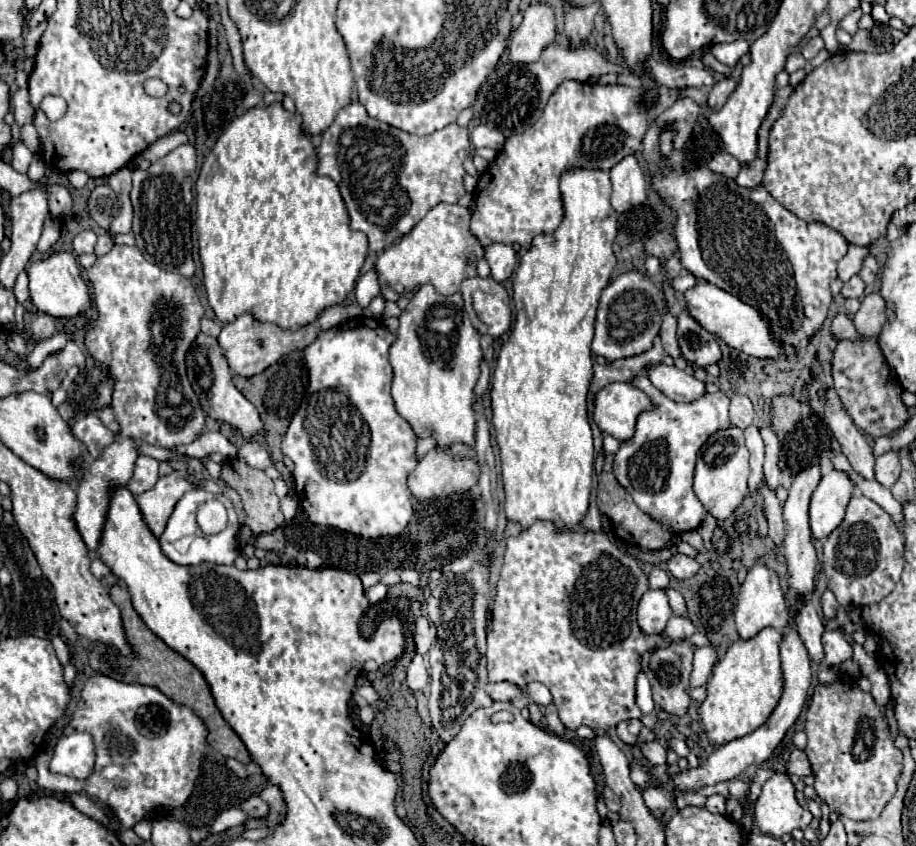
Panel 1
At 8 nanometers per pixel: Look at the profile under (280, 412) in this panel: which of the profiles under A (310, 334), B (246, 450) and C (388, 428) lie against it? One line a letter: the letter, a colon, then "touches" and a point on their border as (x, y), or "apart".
A: touches (266, 368)
B: touches (271, 456)
C: touches (299, 404)

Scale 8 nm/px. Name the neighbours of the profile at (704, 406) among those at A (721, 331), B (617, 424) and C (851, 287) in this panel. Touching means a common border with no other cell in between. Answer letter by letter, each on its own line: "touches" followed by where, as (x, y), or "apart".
A: apart
B: touches (641, 412)
C: apart

